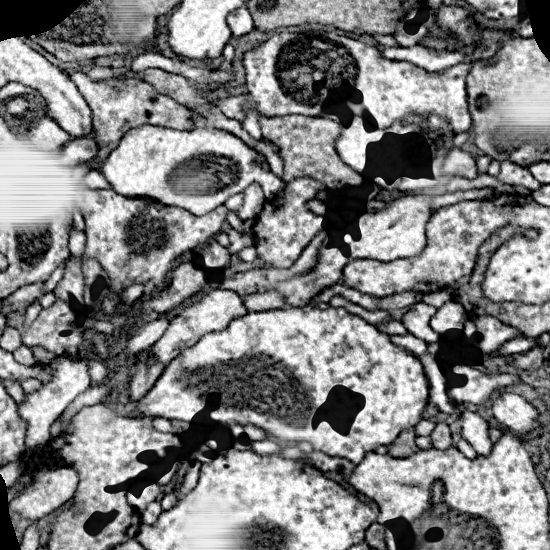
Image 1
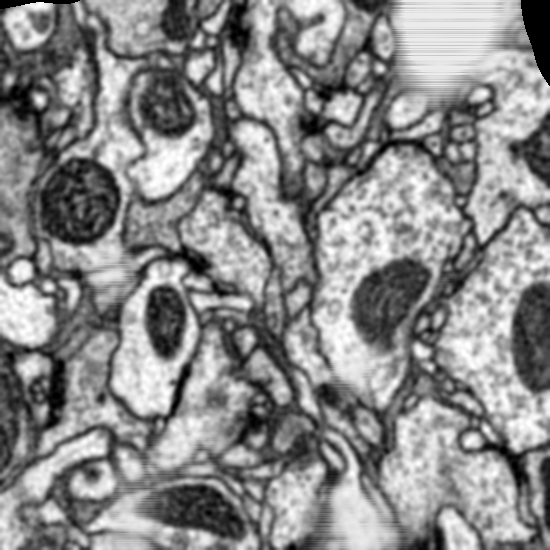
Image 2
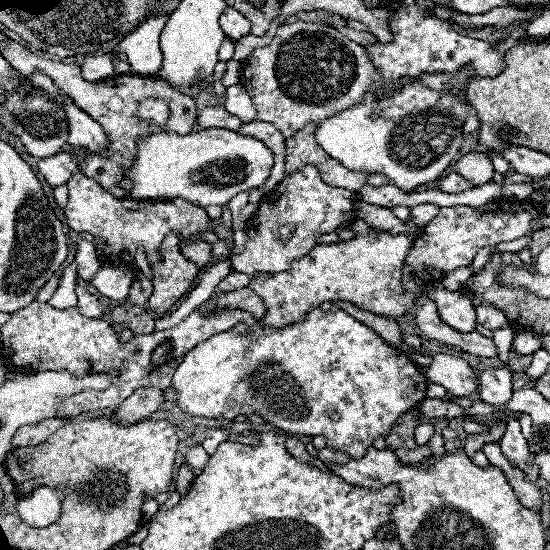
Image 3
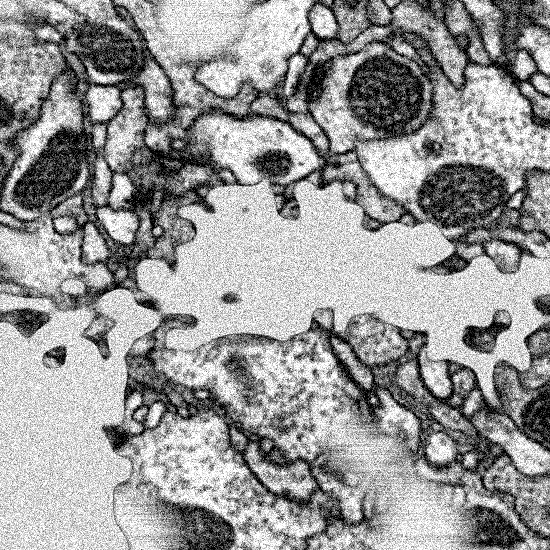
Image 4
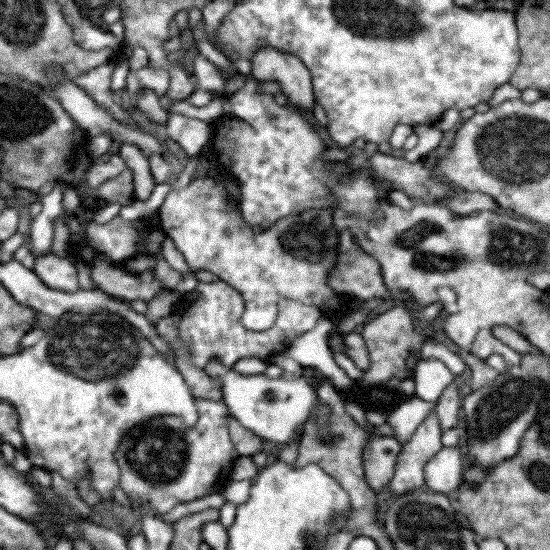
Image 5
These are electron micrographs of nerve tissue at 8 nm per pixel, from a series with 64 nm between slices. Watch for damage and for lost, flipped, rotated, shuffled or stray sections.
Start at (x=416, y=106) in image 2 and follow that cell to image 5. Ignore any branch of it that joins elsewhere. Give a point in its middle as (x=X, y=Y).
(x=191, y=132)

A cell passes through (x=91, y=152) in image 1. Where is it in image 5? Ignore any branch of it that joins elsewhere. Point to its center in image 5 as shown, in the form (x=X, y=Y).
(x=441, y=475)

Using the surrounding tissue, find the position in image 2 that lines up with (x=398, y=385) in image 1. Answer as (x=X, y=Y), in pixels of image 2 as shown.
(x=403, y=170)

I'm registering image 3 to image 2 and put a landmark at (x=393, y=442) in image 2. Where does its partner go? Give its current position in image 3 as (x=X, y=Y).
(x=131, y=420)

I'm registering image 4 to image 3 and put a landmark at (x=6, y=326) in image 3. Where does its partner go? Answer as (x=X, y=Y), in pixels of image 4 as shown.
(x=5, y=228)

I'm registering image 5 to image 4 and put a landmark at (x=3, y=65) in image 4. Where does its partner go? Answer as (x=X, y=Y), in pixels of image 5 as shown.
(x=534, y=525)

